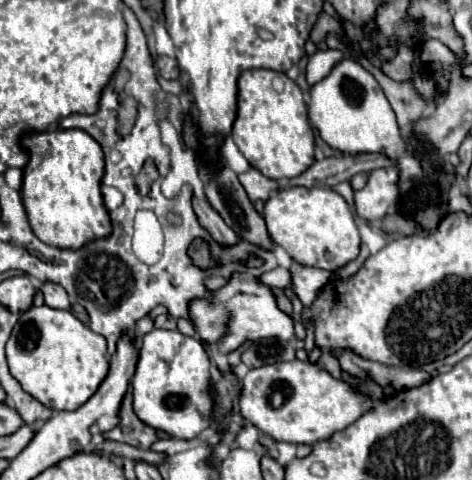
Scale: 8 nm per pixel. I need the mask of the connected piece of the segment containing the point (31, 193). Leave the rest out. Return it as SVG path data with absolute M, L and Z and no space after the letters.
M44 130L22 136L20 146L28 154L22 176L22 204L32 232L46 244L78 250L86 242L112 232L108 210L102 200L100 180L104 176L104 154L100 144L84 130Z

